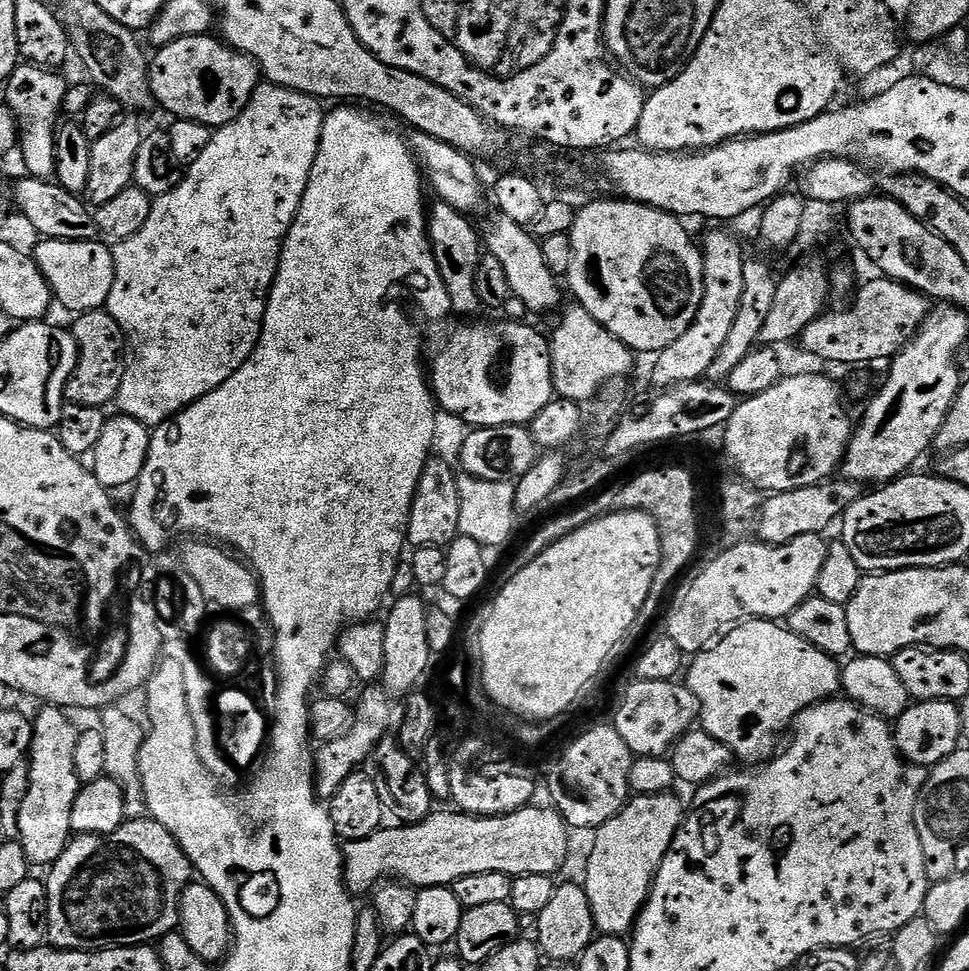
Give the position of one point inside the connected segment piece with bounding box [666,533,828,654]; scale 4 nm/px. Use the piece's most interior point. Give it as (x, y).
(760, 581)

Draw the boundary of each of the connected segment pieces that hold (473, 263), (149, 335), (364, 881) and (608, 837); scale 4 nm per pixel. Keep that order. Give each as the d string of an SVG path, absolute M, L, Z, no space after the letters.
M436 202L427 209L428 240L432 243L432 253L436 259L438 270L442 274L442 282L446 286L446 294L450 294L452 312L455 315L472 318L476 311L481 311L482 305L478 298L476 275L482 255L482 236L471 224L469 217L463 212L454 210L454 206Z
M261 83L256 93L250 98L248 105L242 110L242 114L238 114L238 118L234 118L232 124L225 124L224 127L212 132L206 150L199 155L198 162L186 168L179 186L153 199L150 218L146 218L146 226L142 226L138 234L119 241L112 248L114 286L110 290L106 311L124 331L126 344L130 349L130 359L124 369L122 386L115 398L115 403L120 404L118 408L121 413L147 426L167 424L177 412L181 412L183 408L189 408L194 401L201 400L206 394L222 386L222 382L226 382L226 378L233 376L256 349L266 314L268 295L278 270L284 239L298 214L302 194L306 194L314 158L318 158L318 146L322 138L322 126L326 115L325 109L322 110L320 107L322 107L321 101L315 96L307 96L301 92L283 88L280 84Z
M527 806L517 812L501 816L471 816L459 810L452 812L433 811L424 820L416 823L401 823L396 828L381 827L380 831L366 838L347 841L343 845L344 883L349 892L359 894L371 893L381 882L395 878L417 889L450 886L458 878L466 878L466 874L486 874L501 872L510 877L526 874L546 874L552 876L559 873L567 856L569 828L563 816L555 807L534 808Z
M671 791L633 795L621 812L596 829L594 852L590 854L582 887L586 898L590 898L597 933L619 937L631 933L648 900L658 866L686 815L686 808L672 795Z

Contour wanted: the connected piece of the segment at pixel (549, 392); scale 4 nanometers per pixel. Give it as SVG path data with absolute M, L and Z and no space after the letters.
M505 318L498 319L497 324L472 324L476 322L468 322L465 328L460 328L448 341L444 344L444 349L437 354L432 360L432 368L430 364L430 387L433 397L441 409L444 408L452 416L457 416L460 420L465 420L468 426L478 428L489 428L490 426L510 426L511 424L528 425L534 418L534 414L538 414L542 410L542 406L546 406L546 402L550 402L554 398L554 389L552 387L552 363L550 362L550 340L547 335L544 336L536 328L531 328L528 322L520 323Z

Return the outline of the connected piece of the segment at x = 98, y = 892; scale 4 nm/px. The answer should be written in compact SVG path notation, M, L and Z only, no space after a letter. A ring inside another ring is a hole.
M125 819L124 825L118 830L114 830L108 836L81 836L68 841L66 850L60 855L56 863L47 869L46 883L48 886L48 939L47 943L54 948L65 948L71 952L100 952L104 948L132 948L135 944L151 945L159 941L160 937L167 932L177 931L180 923L180 898L184 893L187 884L193 883L194 869L188 860L188 855L182 850L182 846L166 830L166 826L159 820L139 820Z

